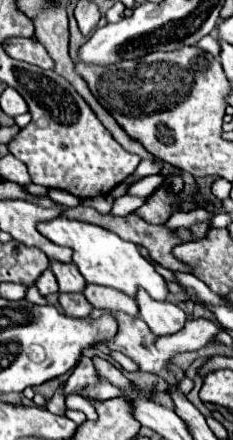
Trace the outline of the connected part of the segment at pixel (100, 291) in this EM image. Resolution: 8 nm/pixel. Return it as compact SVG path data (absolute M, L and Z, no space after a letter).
M87 285L83 295L87 297L87 301L97 307L97 309L107 309L107 311L123 311L127 315L139 317L139 307L135 303L133 297L115 291L111 287L101 287L101 285Z

